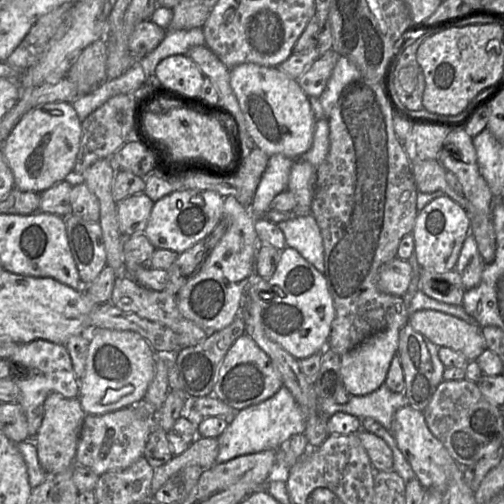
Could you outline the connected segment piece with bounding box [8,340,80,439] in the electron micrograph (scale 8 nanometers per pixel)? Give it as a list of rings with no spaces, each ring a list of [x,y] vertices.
[[[35,340],[19,344],[16,352],[8,359],[10,361],[11,377],[19,389],[17,403],[21,405],[28,421],[29,435],[34,439],[44,418],[44,403],[47,396],[57,392],[65,398],[79,397],[77,380],[70,355],[64,344],[56,344],[46,340]]]

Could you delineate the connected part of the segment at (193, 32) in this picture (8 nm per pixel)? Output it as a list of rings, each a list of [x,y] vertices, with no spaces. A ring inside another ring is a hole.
[[[202,28],[166,32],[162,42],[136,62],[139,62],[147,78],[154,74],[157,64],[164,58],[172,55],[185,55],[192,47],[202,45],[205,45]]]

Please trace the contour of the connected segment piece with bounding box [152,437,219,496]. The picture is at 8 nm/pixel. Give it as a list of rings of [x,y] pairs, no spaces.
[[[196,437],[190,447],[180,455],[173,456],[168,463],[155,468],[152,480],[152,496],[180,469],[198,465],[204,470],[216,464],[219,451],[217,438]]]

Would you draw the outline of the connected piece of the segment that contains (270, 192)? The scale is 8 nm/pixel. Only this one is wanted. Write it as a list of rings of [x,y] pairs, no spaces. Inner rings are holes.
[[[281,154],[269,157],[267,167],[259,181],[249,206],[255,218],[263,218],[270,209],[272,199],[287,189],[290,169],[295,160]]]

